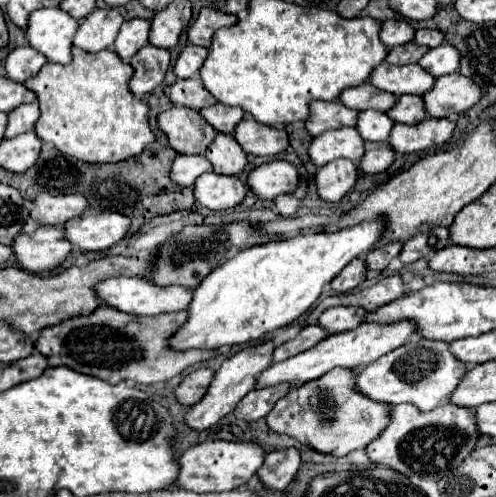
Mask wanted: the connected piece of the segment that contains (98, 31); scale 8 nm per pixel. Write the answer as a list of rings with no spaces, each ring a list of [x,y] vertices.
[[[96,8],[80,22],[74,46],[88,52],[98,52],[108,48],[114,44],[122,22],[124,18],[118,12],[118,8],[104,8],[104,10]]]

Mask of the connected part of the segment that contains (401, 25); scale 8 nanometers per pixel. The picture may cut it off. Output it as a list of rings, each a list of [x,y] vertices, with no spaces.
[[[386,20],[382,22],[382,28],[380,28],[380,40],[392,48],[392,46],[400,46],[400,44],[406,44],[414,38],[414,28],[404,22],[404,20]]]

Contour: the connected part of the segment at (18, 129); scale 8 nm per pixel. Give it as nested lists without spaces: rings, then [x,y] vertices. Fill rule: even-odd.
[[[30,102],[30,104],[22,104],[20,108],[12,110],[8,114],[8,128],[4,132],[6,138],[14,138],[18,134],[30,132],[34,128],[34,122],[38,120],[40,112],[38,112],[38,102]]]

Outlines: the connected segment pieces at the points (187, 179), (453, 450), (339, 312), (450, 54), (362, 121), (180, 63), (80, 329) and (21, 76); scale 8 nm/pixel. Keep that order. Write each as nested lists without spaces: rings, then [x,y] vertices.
[[[178,154],[174,164],[172,164],[172,170],[170,170],[170,178],[180,184],[180,186],[194,186],[196,178],[204,172],[212,172],[212,164],[208,164],[208,160],[204,156],[184,156],[184,154]]]
[[[414,404],[392,406],[392,420],[388,428],[368,444],[366,452],[374,464],[388,466],[406,476],[430,476],[432,480],[444,478],[476,448],[480,432],[476,432],[476,418],[470,408],[456,404],[442,404],[430,412],[420,412]]]
[[[334,306],[324,310],[324,314],[320,316],[320,324],[324,326],[324,330],[328,334],[336,334],[336,332],[346,332],[356,328],[364,316],[368,312],[364,308],[356,308],[356,306]]]
[[[442,44],[442,46],[436,46],[436,48],[430,48],[420,60],[418,64],[432,72],[432,76],[444,76],[444,74],[452,74],[458,70],[458,50],[450,44]]]
[[[364,110],[358,114],[356,120],[356,130],[360,132],[360,136],[364,140],[372,140],[372,142],[386,142],[388,134],[392,130],[392,120],[378,110]]]
[[[184,46],[184,50],[180,52],[176,64],[174,64],[174,74],[176,78],[192,78],[198,74],[200,66],[204,64],[208,56],[208,50],[202,48],[202,46]]]
[[[104,304],[88,316],[70,318],[62,324],[44,328],[36,340],[36,350],[48,358],[58,356],[64,366],[82,374],[98,376],[108,384],[118,384],[124,380],[132,380],[136,384],[156,384],[182,374],[182,370],[192,364],[208,362],[218,354],[192,348],[188,352],[176,352],[168,348],[172,332],[176,332],[176,328],[180,328],[186,318],[186,310],[148,318],[134,318]]]
[[[30,46],[16,48],[6,58],[6,76],[16,82],[26,82],[44,66],[44,62],[46,58],[34,48]]]

